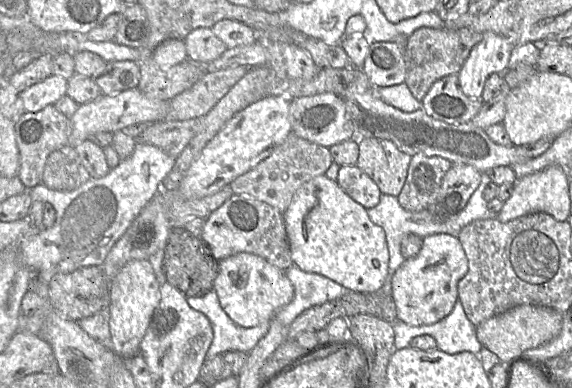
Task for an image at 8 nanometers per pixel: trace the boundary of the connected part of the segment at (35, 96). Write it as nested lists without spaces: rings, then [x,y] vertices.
[[[52,74],[19,93],[27,112],[38,112],[67,96],[69,79]]]

